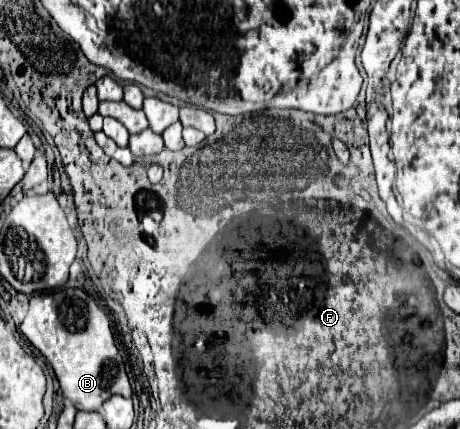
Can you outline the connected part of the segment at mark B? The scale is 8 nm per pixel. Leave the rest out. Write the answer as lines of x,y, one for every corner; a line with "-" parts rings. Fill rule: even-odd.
62,289
34,295
20,331
48,359
64,397
68,397
78,411
98,411
112,395
132,395
108,315
82,291

